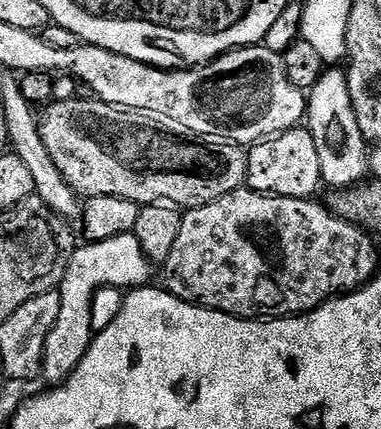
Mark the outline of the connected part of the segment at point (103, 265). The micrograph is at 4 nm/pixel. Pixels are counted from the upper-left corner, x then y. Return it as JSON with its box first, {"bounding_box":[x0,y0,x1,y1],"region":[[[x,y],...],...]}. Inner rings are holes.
{"bounding_box":[41,233,153,384],"region":[[[134,233],[113,236],[113,240],[87,242],[76,249],[64,274],[63,282],[57,287],[61,296],[61,316],[57,320],[53,332],[49,334],[49,340],[45,344],[43,373],[41,375],[42,381],[47,381],[47,384],[62,384],[74,372],[77,364],[81,364],[85,352],[91,347],[93,337],[93,329],[91,330],[91,305],[95,302],[95,293],[98,290],[105,289],[106,286],[127,286],[126,288],[146,287],[150,283],[147,281],[151,278],[151,266],[153,266],[152,259],[147,257],[146,252],[141,248],[141,244],[135,238]]]}

